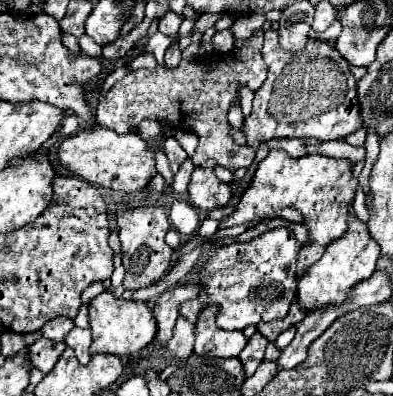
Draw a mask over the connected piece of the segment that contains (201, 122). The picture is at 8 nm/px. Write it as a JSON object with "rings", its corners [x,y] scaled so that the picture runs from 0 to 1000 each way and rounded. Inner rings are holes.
{"rings":[[[656,76],[636,101],[601,106],[595,126],[570,141],[550,141],[555,157],[514,162],[509,152],[473,157],[463,152],[443,177],[427,177],[422,167],[397,167],[392,177],[341,177],[310,202],[300,202],[265,242],[249,247],[244,268],[244,313],[285,323],[290,333],[321,338],[336,318],[351,318],[366,298],[392,303],[453,303],[448,318],[483,328],[504,343],[504,374],[489,394],[489,409],[499,419],[519,414],[524,404],[545,404],[550,414],[606,429],[631,424],[646,409],[651,379],[646,374],[611,374],[585,343],[580,343],[580,273],[585,263],[606,258],[606,217],[621,212],[636,227],[656,227],[662,212],[677,202],[677,162],[662,141],[672,81]]]}

